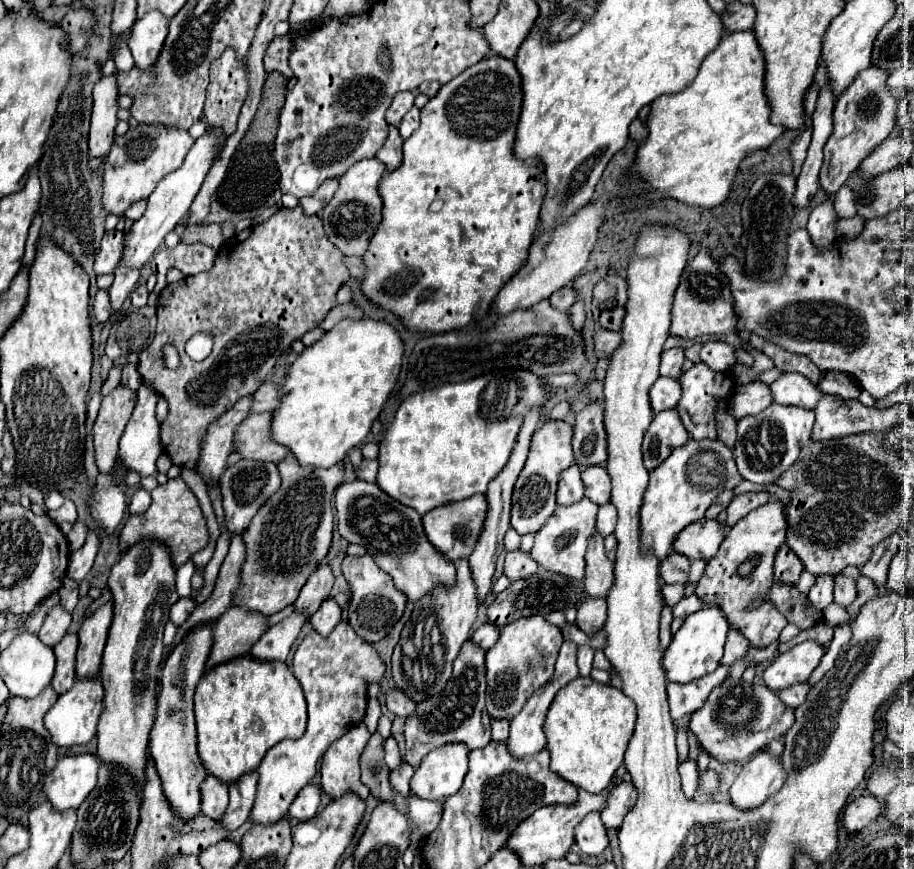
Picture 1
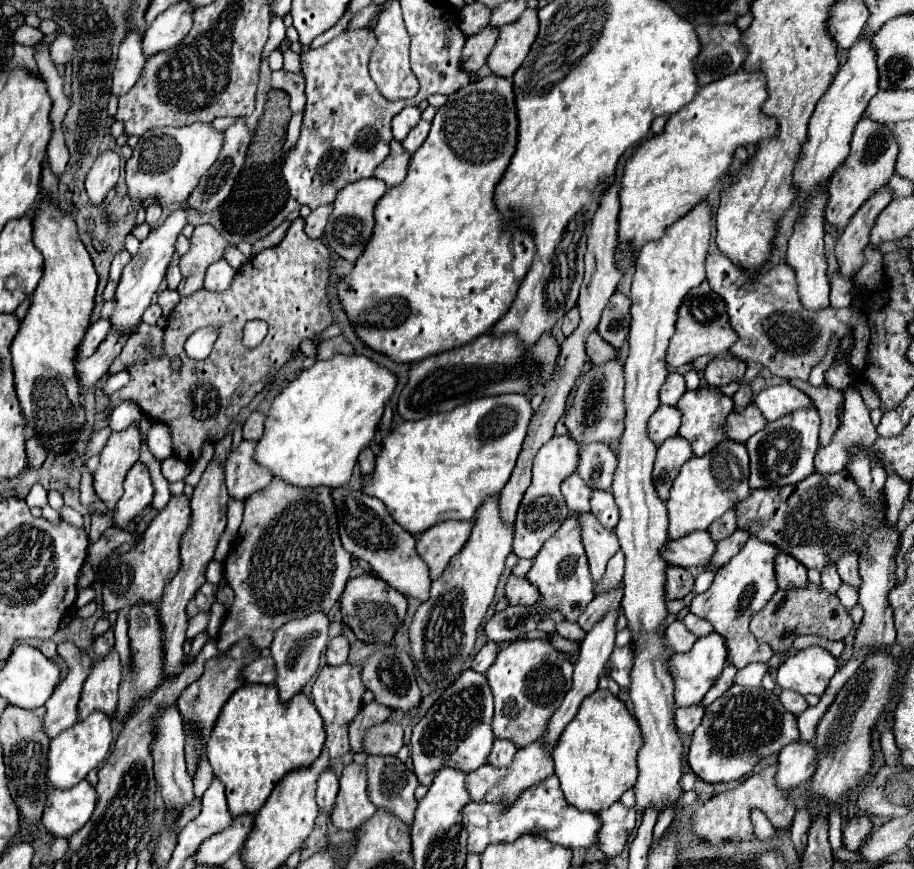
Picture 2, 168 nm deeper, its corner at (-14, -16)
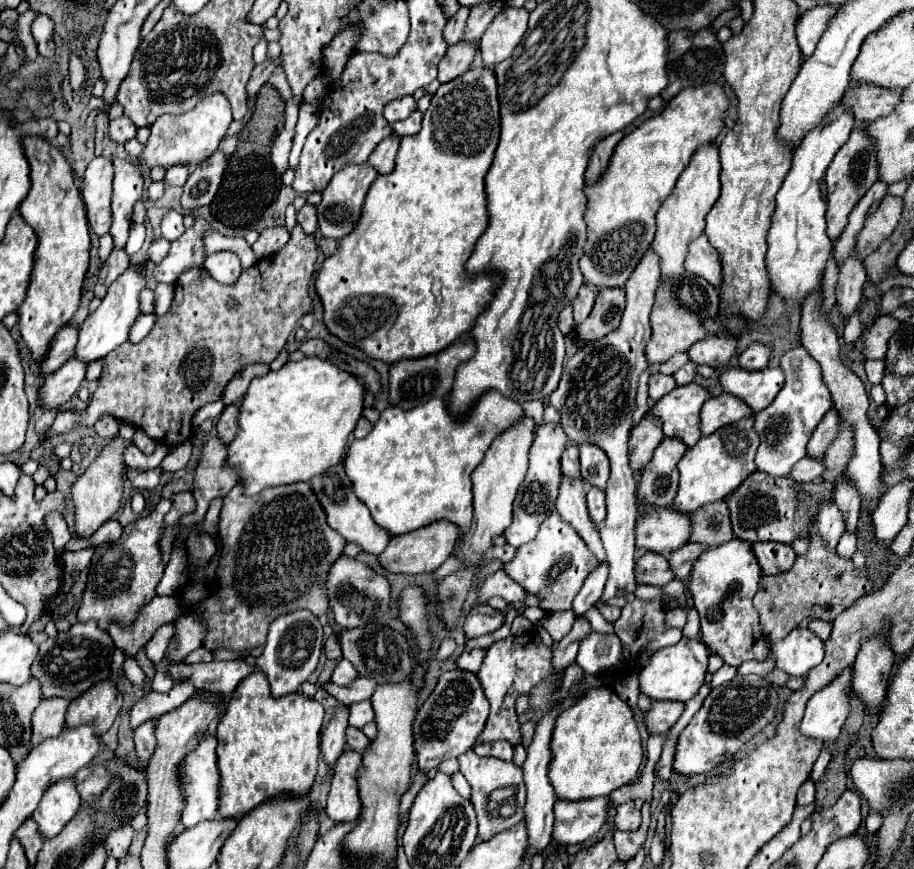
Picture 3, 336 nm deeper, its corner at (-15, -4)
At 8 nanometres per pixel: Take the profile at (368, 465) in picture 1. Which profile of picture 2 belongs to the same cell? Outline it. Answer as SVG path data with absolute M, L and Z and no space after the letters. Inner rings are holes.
M367 446L367 448L359 454L359 468L361 468L361 474L365 476L365 480L367 480L367 476L373 472L373 466L375 466L375 452Z

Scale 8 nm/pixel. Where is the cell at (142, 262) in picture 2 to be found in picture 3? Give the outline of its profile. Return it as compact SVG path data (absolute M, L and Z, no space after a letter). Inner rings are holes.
M146 262L130 264L126 268L126 272L120 274L120 278L112 282L112 286L108 288L106 296L102 298L102 304L98 306L98 310L92 312L80 324L80 336L78 336L78 344L76 344L76 354L74 356L82 358L86 362L92 362L96 358L102 358L102 356L110 354L118 346L122 346L128 340L132 324L142 314L140 312L140 300L138 300L138 296L140 296L140 292L144 288L146 288Z

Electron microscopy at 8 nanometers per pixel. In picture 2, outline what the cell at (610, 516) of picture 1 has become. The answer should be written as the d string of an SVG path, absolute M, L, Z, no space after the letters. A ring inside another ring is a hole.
M617 550L615 556L609 560L609 566L607 566L607 572L605 572L603 580L601 582L595 582L595 596L615 590L615 586L621 584L623 568L625 568L625 556L623 556L621 550Z

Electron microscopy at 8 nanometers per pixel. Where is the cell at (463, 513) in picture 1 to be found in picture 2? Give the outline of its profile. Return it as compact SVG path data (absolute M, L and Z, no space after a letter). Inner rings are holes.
M449 520L435 524L427 532L415 536L417 552L423 558L423 562L429 566L431 578L439 578L441 572L447 568L449 560L465 546L471 528L473 522Z

